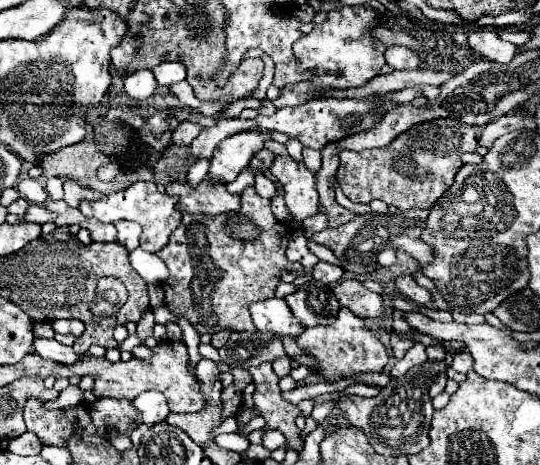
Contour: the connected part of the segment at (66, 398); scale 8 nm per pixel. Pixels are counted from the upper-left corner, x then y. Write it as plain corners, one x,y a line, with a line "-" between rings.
68,386
66,390
60,392
60,396
56,400
46,402
44,406
48,410
56,410
56,408
70,408
70,406
78,406
84,402
84,392
80,392
78,386

